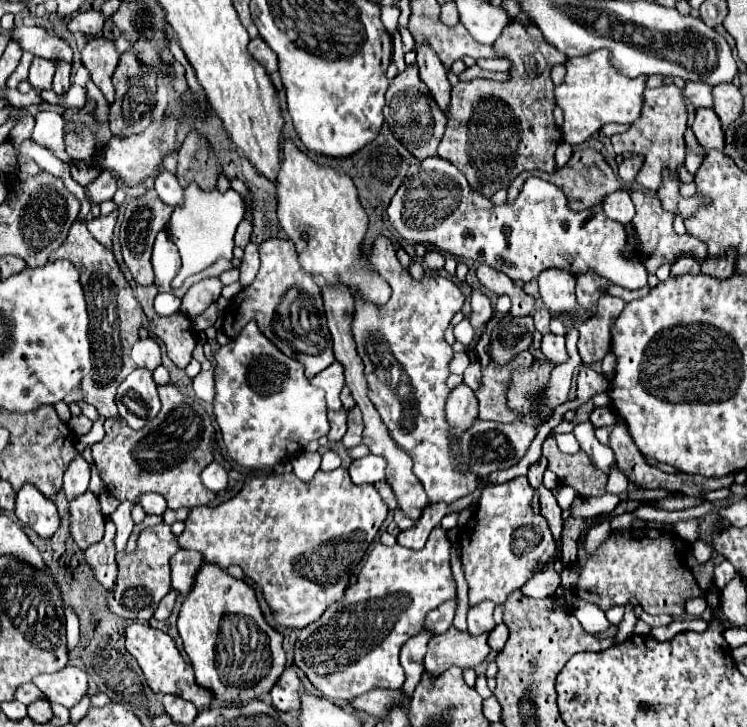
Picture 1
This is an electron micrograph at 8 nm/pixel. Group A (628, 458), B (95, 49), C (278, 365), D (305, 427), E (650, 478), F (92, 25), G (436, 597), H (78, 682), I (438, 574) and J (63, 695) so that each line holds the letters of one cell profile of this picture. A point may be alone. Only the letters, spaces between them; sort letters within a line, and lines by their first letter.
A E
B
C D
F
G I
H J

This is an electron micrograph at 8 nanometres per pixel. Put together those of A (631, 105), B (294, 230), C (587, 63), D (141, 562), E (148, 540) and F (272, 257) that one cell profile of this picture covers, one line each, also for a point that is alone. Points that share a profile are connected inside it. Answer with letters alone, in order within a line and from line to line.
A C
B
D E
F

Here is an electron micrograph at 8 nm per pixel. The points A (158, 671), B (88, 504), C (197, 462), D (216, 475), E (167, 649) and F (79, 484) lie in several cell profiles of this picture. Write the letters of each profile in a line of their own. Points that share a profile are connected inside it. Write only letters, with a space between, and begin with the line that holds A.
A E
B
C
D
F

